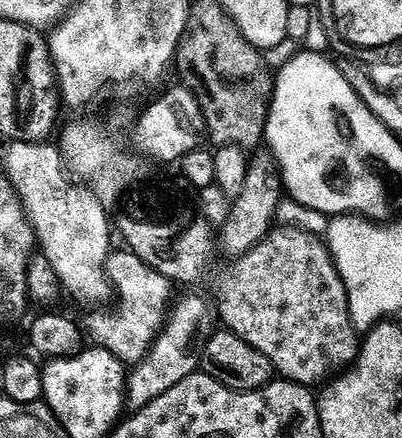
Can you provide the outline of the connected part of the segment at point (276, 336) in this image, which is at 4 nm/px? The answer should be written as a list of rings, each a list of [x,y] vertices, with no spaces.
[[[284,226],[281,232],[270,231],[259,244],[232,265],[232,273],[220,296],[220,312],[228,323],[225,324],[227,331],[235,333],[266,354],[273,369],[283,379],[305,386],[319,385],[333,374],[347,369],[356,359],[361,341],[358,336],[356,340],[357,325],[348,313],[348,292],[332,263],[331,253],[321,239],[304,235],[292,226]]]

